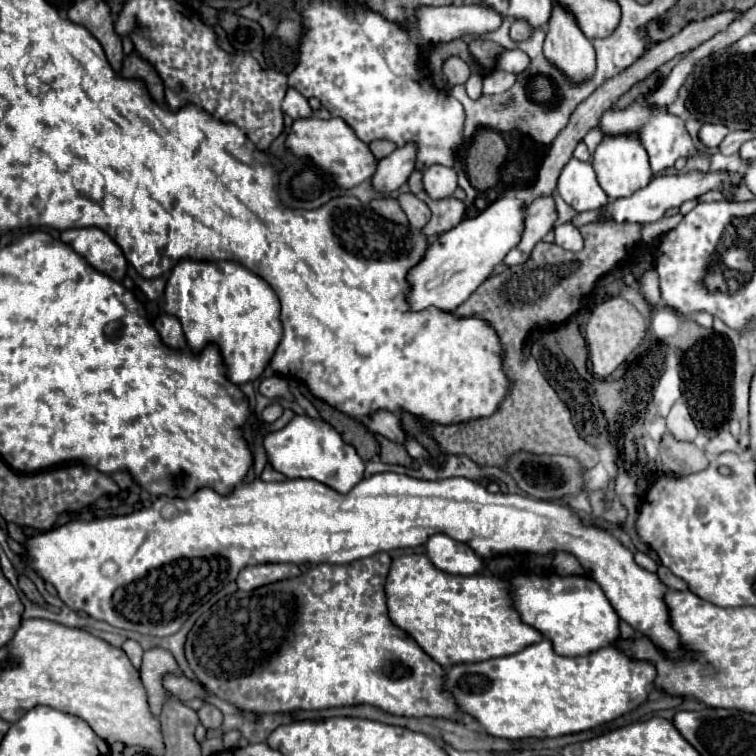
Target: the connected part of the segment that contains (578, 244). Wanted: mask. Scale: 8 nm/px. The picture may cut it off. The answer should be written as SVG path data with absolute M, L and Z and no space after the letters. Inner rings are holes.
M570 222L556 226L554 234L556 234L556 244L566 250L582 250L582 246L584 246L584 238L582 238L580 230Z

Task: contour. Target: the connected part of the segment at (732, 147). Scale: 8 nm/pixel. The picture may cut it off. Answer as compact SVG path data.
M746 130L746 132L730 132L730 134L720 142L718 152L724 154L724 156L738 154L738 148L740 148L746 140L750 140L750 138L754 138L754 134L748 132L748 130Z

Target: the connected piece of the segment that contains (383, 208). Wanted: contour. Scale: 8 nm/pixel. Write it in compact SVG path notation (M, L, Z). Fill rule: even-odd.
M374 198L374 200L370 200L370 206L380 216L386 216L388 220L398 220L400 224L406 224L408 226L408 218L402 212L402 208L400 208L400 204L398 204L396 198Z

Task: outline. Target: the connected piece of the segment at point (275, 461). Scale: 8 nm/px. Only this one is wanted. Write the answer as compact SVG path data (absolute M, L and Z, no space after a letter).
M294 416L282 430L276 430L264 438L268 462L274 470L288 478L312 478L338 492L350 492L364 478L364 460L356 448L346 444L342 436L322 418Z

